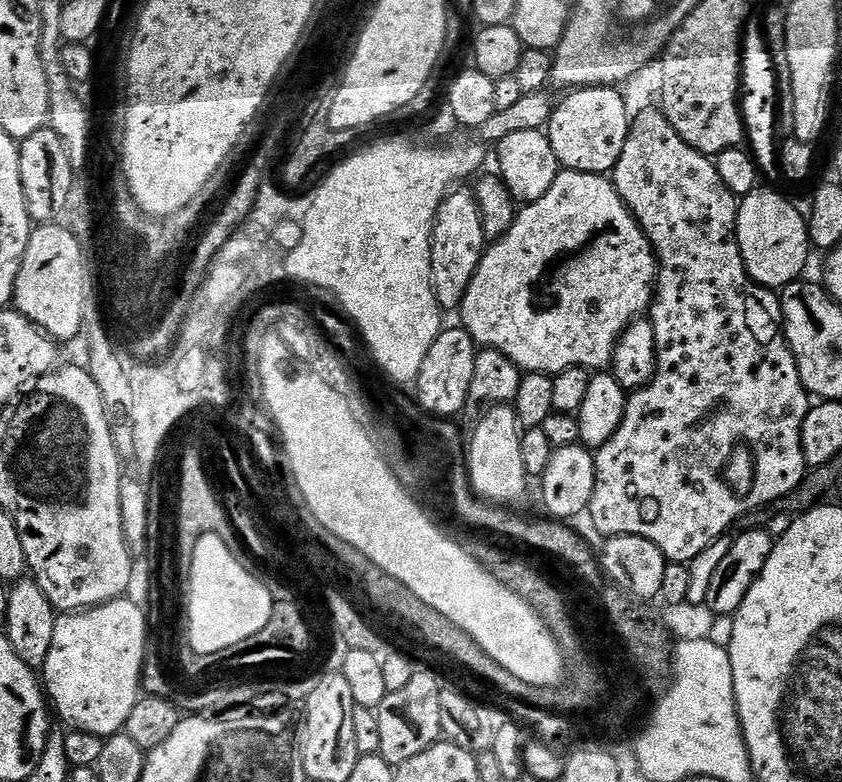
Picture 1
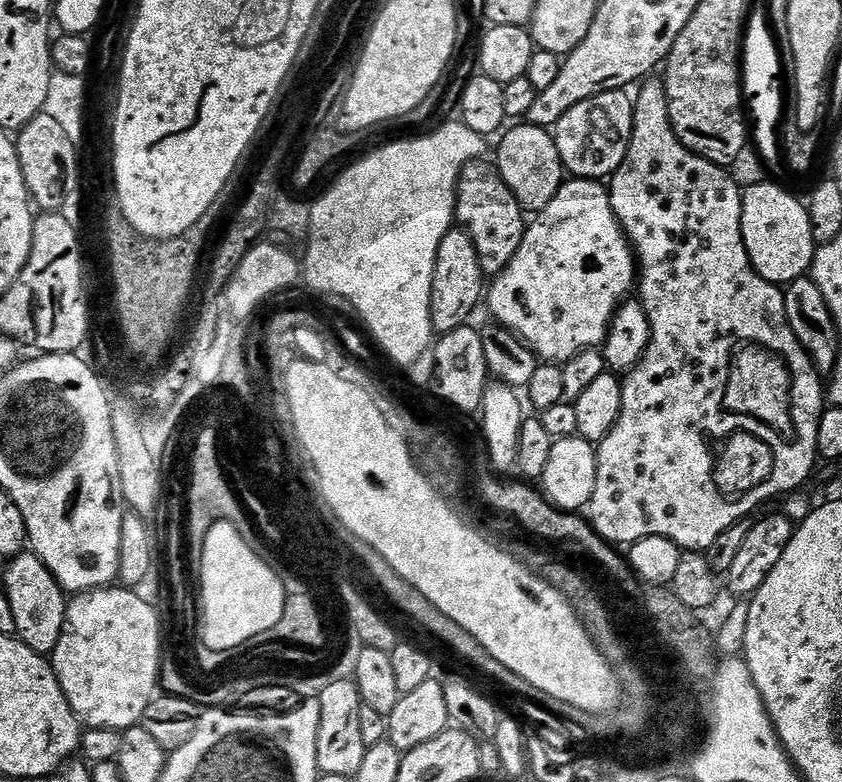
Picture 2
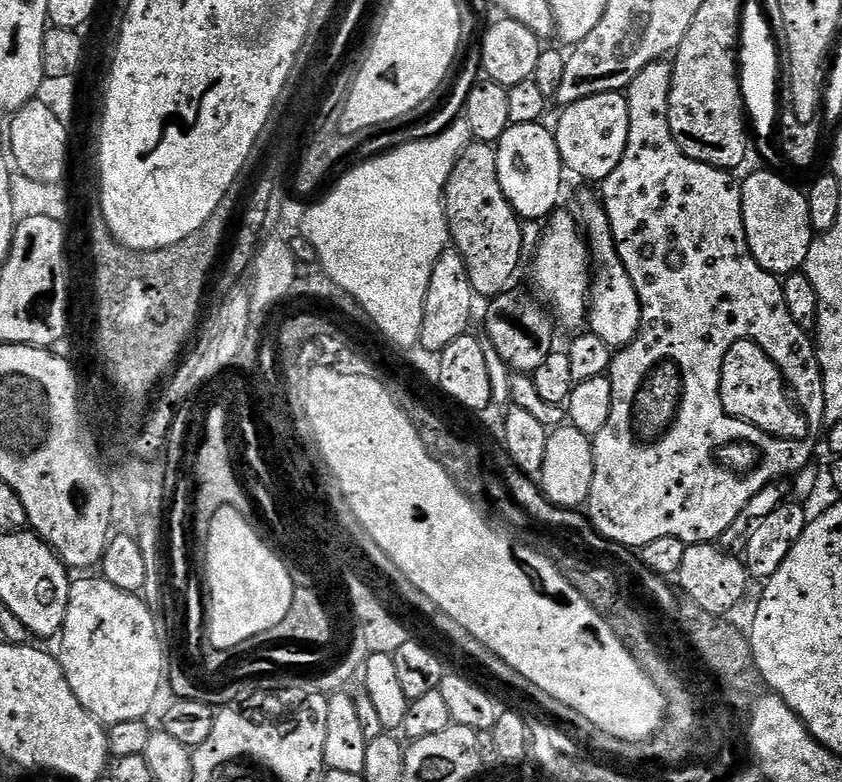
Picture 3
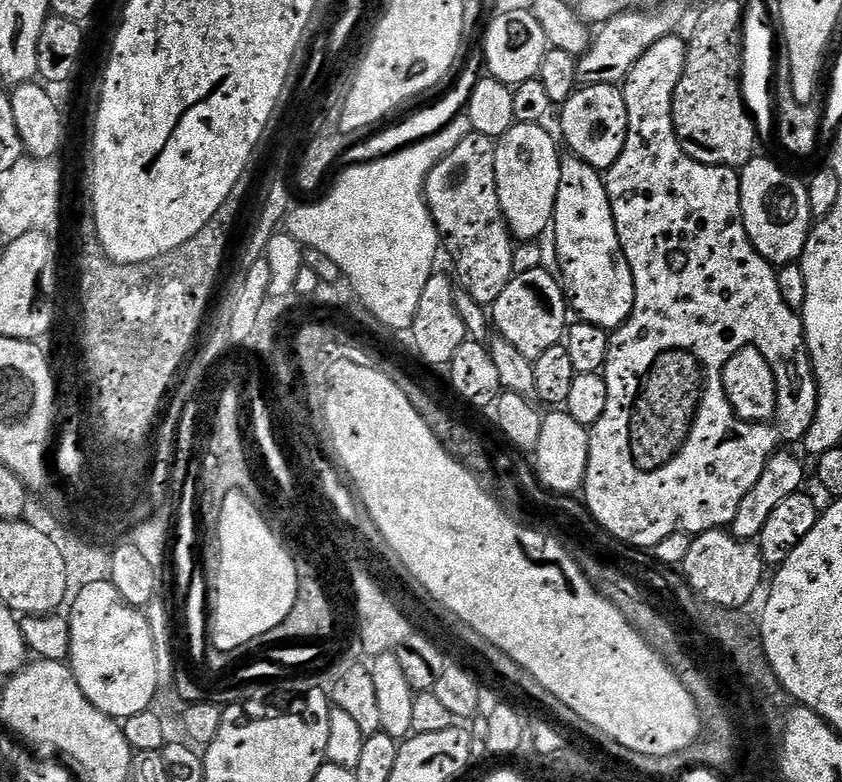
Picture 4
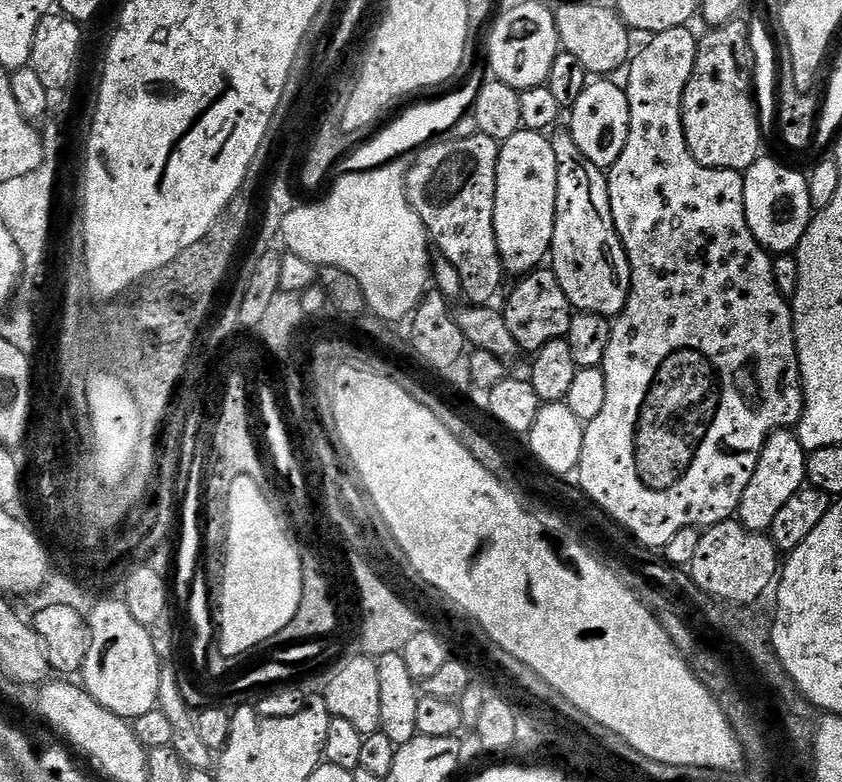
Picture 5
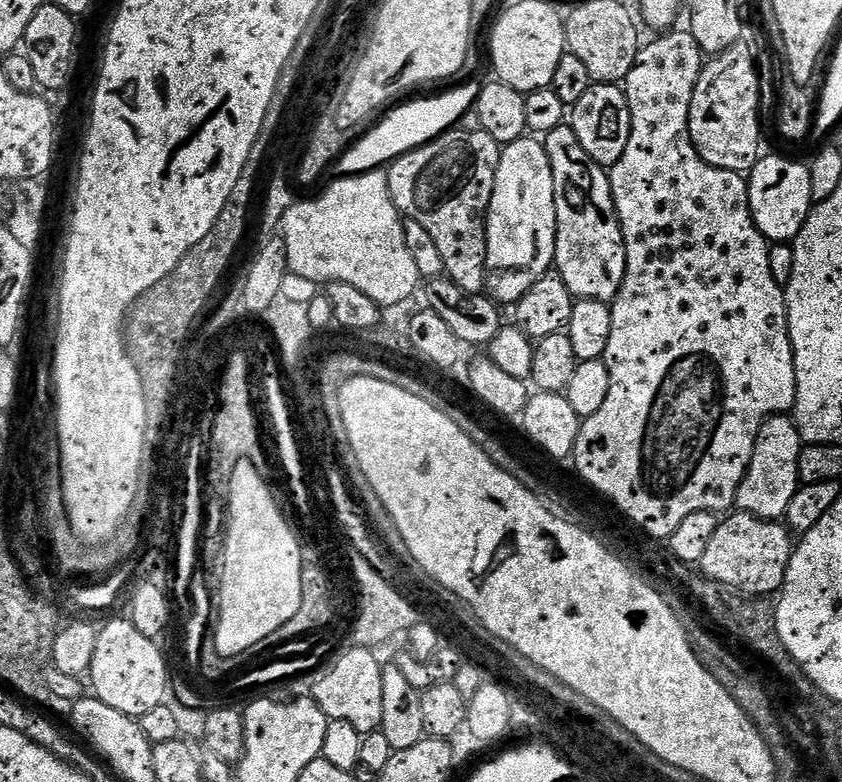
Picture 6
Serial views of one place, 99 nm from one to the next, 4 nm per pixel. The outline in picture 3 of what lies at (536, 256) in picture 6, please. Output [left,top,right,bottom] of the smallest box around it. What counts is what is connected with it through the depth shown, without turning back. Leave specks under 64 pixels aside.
[495,123,566,222]

